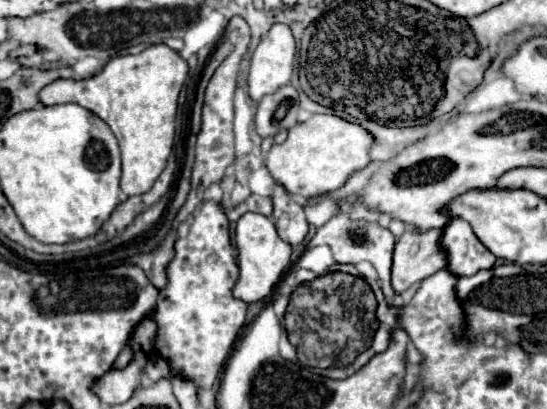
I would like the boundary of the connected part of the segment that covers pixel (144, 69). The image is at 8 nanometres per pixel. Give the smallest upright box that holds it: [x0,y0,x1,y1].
[40,44,188,196]

